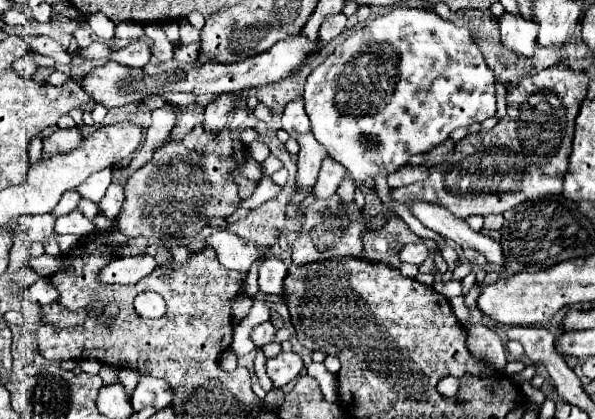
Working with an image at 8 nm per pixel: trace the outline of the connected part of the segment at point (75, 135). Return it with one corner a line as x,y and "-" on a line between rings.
78,127
56,129
50,137
44,139
44,153
46,155
52,155
56,151
66,153
66,151
76,149
80,145
80,141
82,141
82,133

